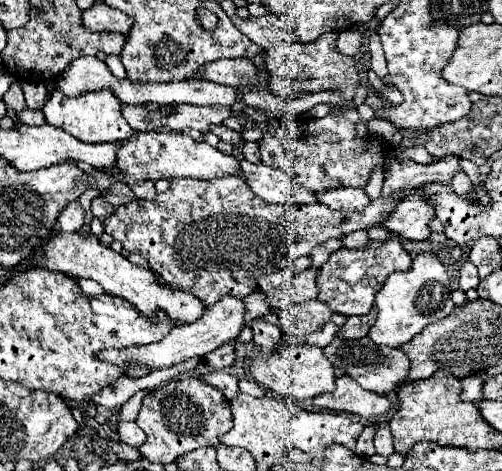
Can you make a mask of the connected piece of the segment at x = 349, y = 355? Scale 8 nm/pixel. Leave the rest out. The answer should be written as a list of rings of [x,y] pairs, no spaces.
[[[335,336],[335,340],[323,352],[333,366],[343,368],[345,374],[349,374],[361,388],[377,392],[377,394],[399,392],[399,384],[407,380],[409,368],[411,368],[411,362],[401,348],[389,348],[389,346],[381,348],[381,346],[373,344],[369,338],[337,340],[337,336]]]

